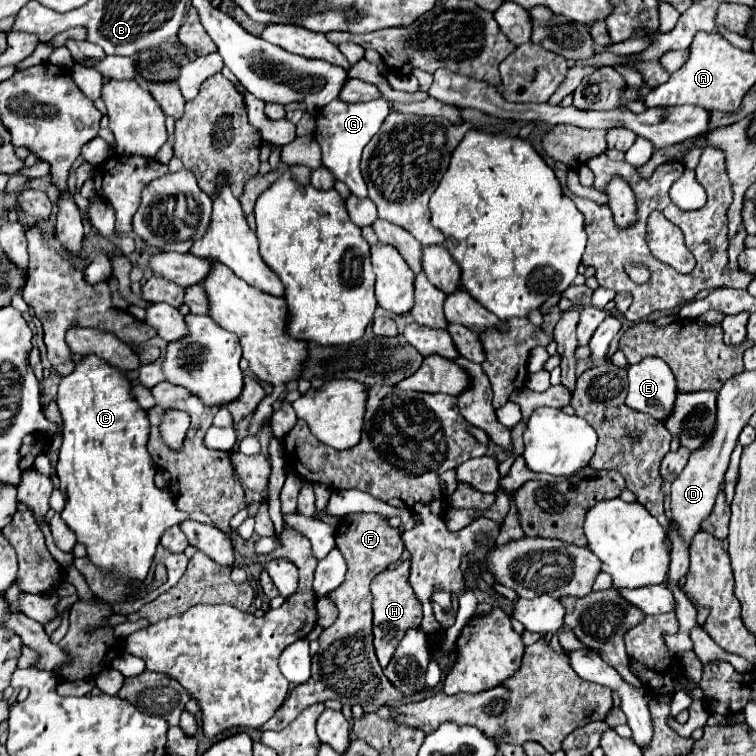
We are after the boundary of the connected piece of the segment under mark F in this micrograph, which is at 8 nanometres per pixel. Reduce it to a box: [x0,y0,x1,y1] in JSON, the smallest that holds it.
[262,512,404,730]

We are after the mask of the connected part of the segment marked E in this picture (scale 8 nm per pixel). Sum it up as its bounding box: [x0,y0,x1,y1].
[626,356,676,422]

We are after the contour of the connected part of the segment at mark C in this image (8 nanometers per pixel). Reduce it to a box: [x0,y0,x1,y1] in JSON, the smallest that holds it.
[56,356,186,582]

